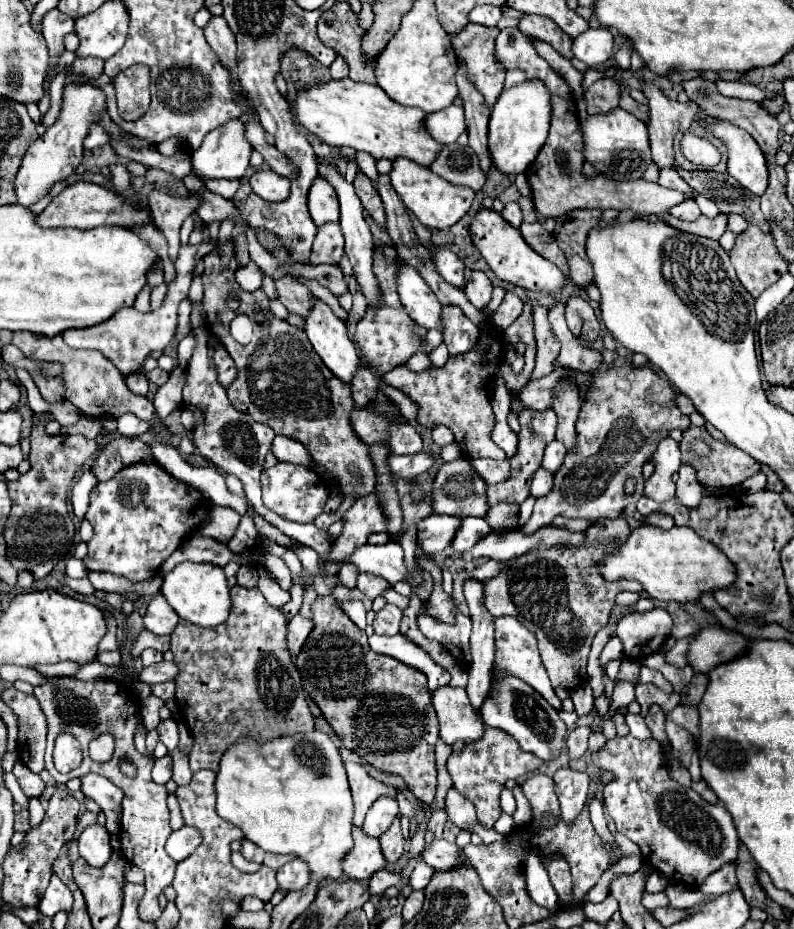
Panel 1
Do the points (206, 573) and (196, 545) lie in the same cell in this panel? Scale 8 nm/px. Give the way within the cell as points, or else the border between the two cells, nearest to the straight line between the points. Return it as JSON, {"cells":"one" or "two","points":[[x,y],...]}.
{"cells":"two","points":[[164,575],[171,572],[171,570],[174,570],[179,564],[188,561],[196,563],[211,563],[223,567]]}

